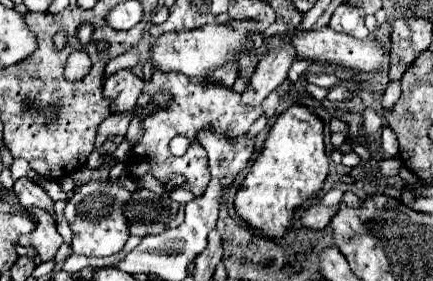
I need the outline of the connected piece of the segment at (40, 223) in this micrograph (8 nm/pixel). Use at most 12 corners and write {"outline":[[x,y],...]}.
{"outline":[[31,208],[37,226],[19,244],[33,246],[41,262],[53,260],[63,244],[51,214]]}

